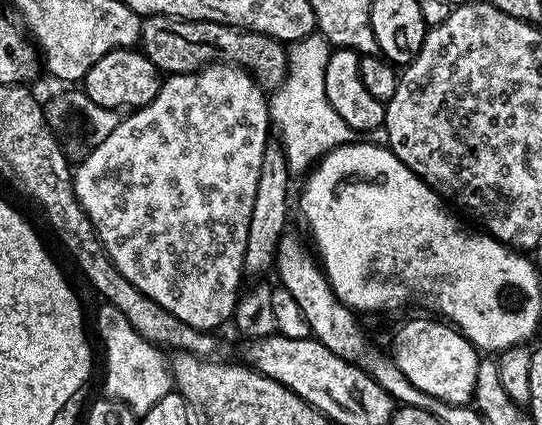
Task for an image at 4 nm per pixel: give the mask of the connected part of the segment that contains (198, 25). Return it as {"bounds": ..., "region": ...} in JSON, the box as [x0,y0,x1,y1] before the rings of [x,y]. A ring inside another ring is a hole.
{"bounds":[139,16,288,90],"region":[[[145,16],[140,26],[139,47],[164,74],[199,72],[210,64],[230,64],[252,74],[265,90],[275,90],[283,82],[288,66],[285,45],[275,36],[263,36],[242,28],[231,28],[213,20],[185,20],[178,16]]]}

